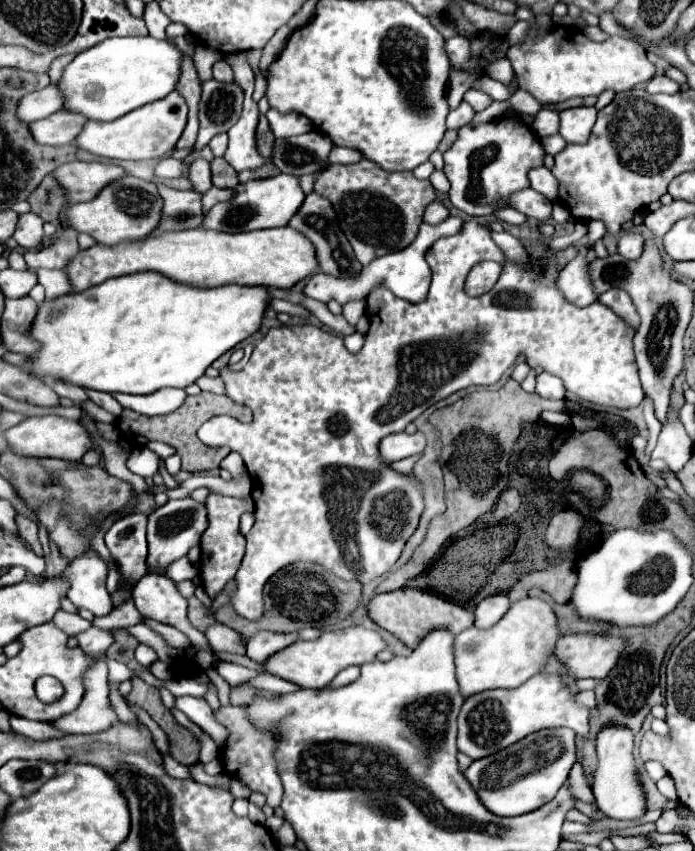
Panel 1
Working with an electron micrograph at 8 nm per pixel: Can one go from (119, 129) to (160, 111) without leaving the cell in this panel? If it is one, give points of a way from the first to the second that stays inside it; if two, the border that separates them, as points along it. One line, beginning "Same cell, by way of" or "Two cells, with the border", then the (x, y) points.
Same cell, by way of (140, 116)

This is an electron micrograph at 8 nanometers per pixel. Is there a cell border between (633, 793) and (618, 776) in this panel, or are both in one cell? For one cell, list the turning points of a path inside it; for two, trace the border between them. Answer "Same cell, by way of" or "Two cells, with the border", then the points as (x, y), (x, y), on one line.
Same cell, by way of (623, 786)

